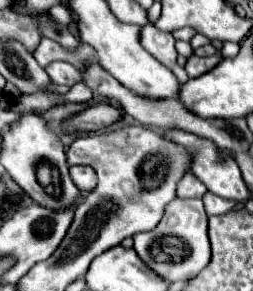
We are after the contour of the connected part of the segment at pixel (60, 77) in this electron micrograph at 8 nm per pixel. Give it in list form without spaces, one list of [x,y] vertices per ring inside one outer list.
[[[54,61],[46,67],[46,73],[50,73],[50,79],[56,83],[56,85],[68,85],[72,87],[74,83],[82,81],[78,69],[74,69],[74,65],[66,63],[66,61]]]

